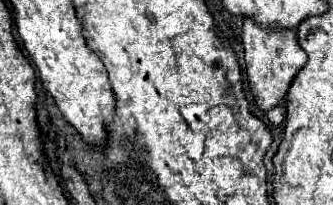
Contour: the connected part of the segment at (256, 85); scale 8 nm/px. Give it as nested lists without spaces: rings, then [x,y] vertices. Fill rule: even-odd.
[[[243,21],[243,47],[245,63],[251,91],[257,99],[257,105],[263,111],[269,111],[281,101],[281,95],[287,95],[293,77],[303,69],[307,57],[305,51],[297,45],[297,35],[291,29],[261,29],[257,21]]]

